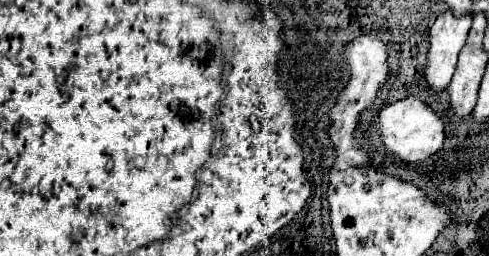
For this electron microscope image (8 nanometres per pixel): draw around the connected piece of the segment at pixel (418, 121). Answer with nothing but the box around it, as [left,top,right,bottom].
[381,97,445,163]

